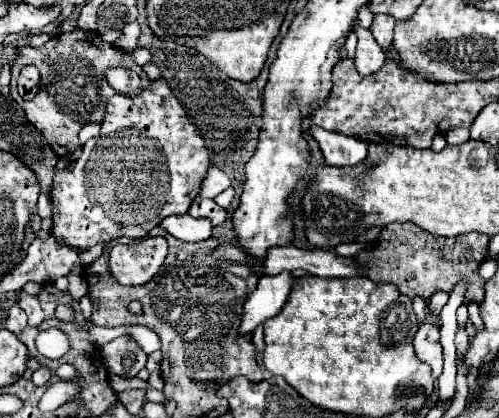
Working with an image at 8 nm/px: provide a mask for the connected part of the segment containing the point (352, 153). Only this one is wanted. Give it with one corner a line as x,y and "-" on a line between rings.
309,126
307,132
317,140
325,162
331,166
353,166
367,158
367,142
361,138
327,132
317,126

